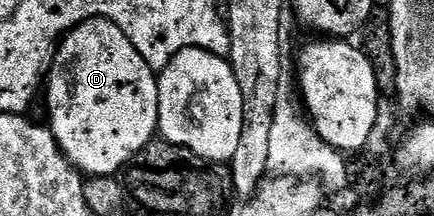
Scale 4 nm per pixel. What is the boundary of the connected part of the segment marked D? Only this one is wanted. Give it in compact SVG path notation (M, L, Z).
M87 19L62 36L51 70L45 76L47 115L53 137L67 159L87 177L118 176L131 158L148 150L159 130L159 80L157 72L137 53L133 41L108 19Z

